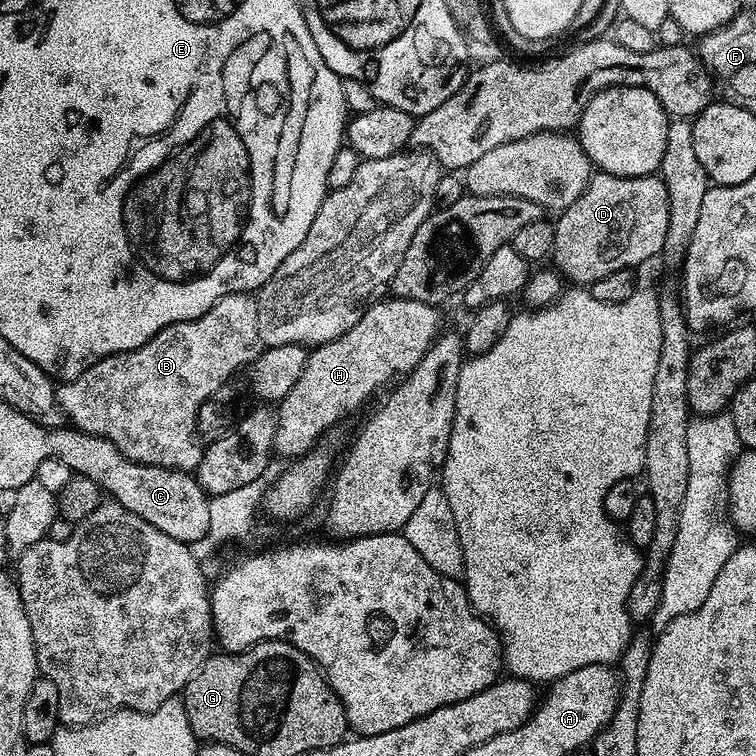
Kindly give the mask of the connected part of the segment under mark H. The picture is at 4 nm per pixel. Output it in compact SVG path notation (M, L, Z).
M387 298L380 300L373 308L368 308L359 313L357 322L346 330L338 338L334 338L325 344L317 344L309 351L308 361L302 370L302 378L286 394L284 400L279 401L278 415L276 417L276 433L273 446L277 453L288 458L299 458L308 455L317 447L316 444L347 412L356 412L387 380L395 381L405 374L412 372L421 358L427 352L428 347L437 340L440 328L440 316L431 304L414 302L413 300L401 300L399 298Z

